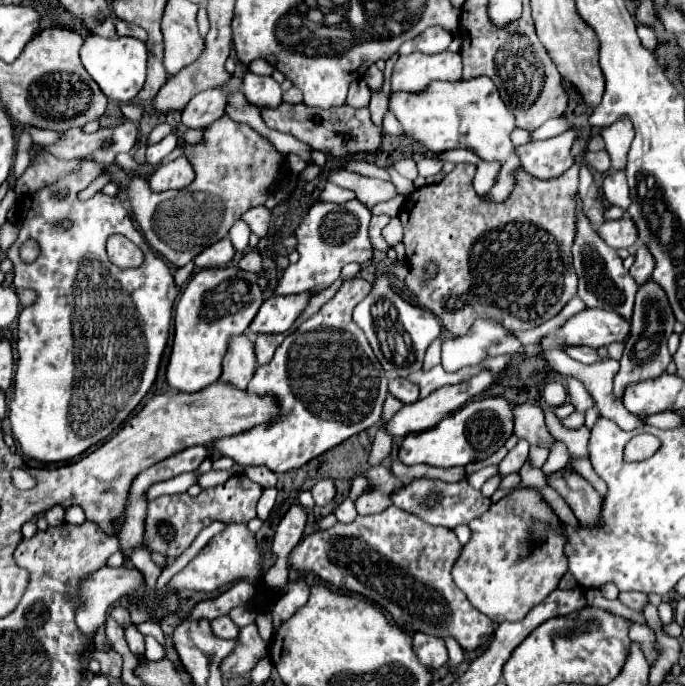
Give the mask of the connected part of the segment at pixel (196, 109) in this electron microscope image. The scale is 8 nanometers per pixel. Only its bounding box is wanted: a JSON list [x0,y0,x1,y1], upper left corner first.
[181,77,241,129]

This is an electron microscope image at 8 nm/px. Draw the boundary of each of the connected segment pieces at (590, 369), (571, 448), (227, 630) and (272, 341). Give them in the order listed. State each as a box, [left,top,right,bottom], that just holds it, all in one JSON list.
[[579,359,643,431],[545,409,589,459],[211,615,239,639],[253,333,287,363]]

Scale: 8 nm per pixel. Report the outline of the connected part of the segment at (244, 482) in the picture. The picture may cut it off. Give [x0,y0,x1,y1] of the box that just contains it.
[143,473,263,557]

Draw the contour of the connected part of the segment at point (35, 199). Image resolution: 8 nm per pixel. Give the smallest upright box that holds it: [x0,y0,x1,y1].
[9,121,177,463]

